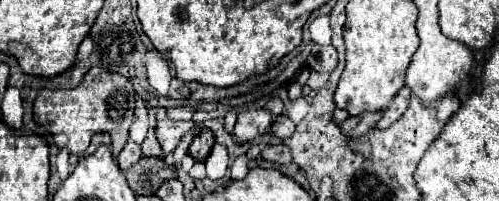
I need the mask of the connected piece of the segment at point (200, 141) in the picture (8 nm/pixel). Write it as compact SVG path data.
M201 129L201 133L195 135L195 139L193 139L191 147L189 147L189 155L195 157L197 161L207 159L207 155L209 155L211 149L213 149L213 143L215 143L213 133L211 133L209 129Z

